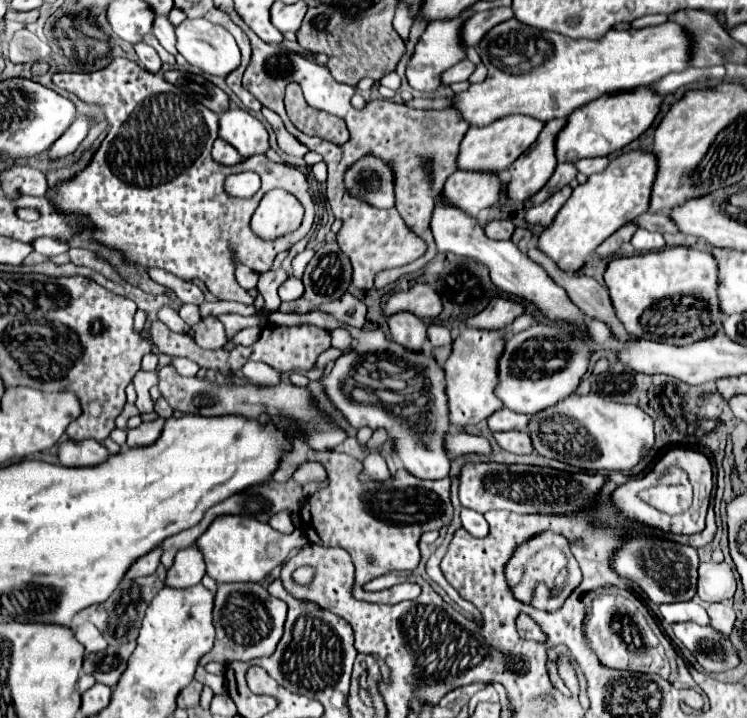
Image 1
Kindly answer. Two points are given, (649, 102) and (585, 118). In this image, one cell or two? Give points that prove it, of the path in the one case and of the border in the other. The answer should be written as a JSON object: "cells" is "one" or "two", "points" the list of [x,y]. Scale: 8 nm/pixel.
{"cells":"one","points":[[617,113]]}

